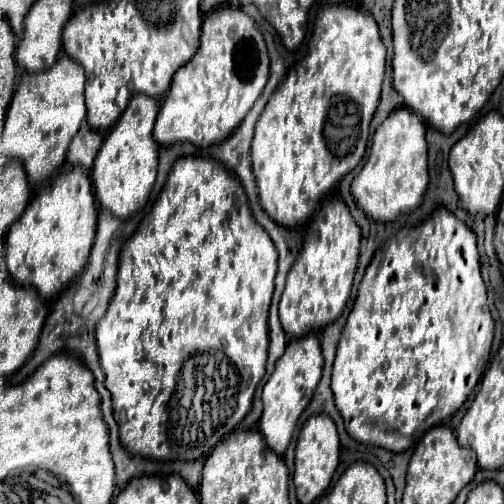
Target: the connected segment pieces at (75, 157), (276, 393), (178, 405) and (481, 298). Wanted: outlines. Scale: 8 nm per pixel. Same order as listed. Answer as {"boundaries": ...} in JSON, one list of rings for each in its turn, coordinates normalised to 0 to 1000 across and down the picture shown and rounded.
{"boundaries":[[[[167,242],[135,294],[131,325],[159,325],[163,333],[179,337],[202,282],[206,282],[206,266],[190,262],[187,254],[175,254],[175,246]]],[[[611,663],[611,667],[599,667],[595,675],[571,679],[563,706],[556,706],[556,714],[548,714],[548,730],[544,730],[540,746],[532,750],[532,758],[524,762],[524,778],[520,778],[524,817],[512,837],[512,849],[524,861],[528,881],[552,905],[560,905],[575,881],[587,833],[599,821],[599,813],[611,806],[627,762],[635,758],[639,726],[643,726],[643,714],[639,714],[639,698],[635,698],[635,679],[627,671],[627,663]]],[[[357,310],[329,353],[329,365],[310,393],[294,437],[282,437],[274,456],[238,496],[234,520],[234,571],[218,595],[210,627],[190,643],[190,687],[198,702],[198,722],[210,742],[210,770],[222,782],[226,829],[238,845],[238,877],[242,885],[274,905],[310,909],[310,913],[389,913],[409,909],[421,889],[456,861],[468,841],[492,821],[500,810],[500,786],[512,758],[524,746],[528,698],[532,698],[532,611],[544,579],[544,548],[548,548],[548,492],[536,468],[504,440],[500,421],[492,413],[492,393],[484,385],[472,353],[437,321],[421,313],[397,310]]],[[[869,409],[837,444],[829,448],[802,448],[786,468],[774,472],[762,488],[754,488],[734,520],[734,528],[722,540],[722,552],[710,571],[710,587],[702,599],[702,611],[683,643],[679,667],[667,687],[667,710],[659,730],[659,778],[671,817],[683,829],[687,857],[722,881],[758,885],[778,897],[802,897],[829,881],[833,865],[865,841],[877,841],[885,829],[893,829],[929,790],[929,782],[940,774],[948,754],[956,750],[968,710],[972,710],[972,683],[980,671],[980,635],[968,611],[968,571],[956,552],[956,520],[952,520],[952,496],[944,484],[944,464],[937,452],[929,452],[917,437],[909,437],[897,421],[889,421],[881,409]]]]}

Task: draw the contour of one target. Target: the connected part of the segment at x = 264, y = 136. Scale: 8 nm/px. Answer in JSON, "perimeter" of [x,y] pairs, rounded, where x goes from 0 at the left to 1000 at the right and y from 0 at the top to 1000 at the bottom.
{"perimeter":[[[647,10],[623,40],[623,60],[611,79],[611,107],[599,115],[583,147],[552,167],[536,190],[524,222],[508,242],[508,262],[500,278],[500,337],[512,365],[516,405],[540,437],[560,448],[583,452],[607,444],[635,393],[722,310],[730,282],[730,250],[738,226],[750,210],[754,171],[762,155],[762,115],[766,95],[754,79],[750,48],[738,40],[734,24],[698,12]]]}

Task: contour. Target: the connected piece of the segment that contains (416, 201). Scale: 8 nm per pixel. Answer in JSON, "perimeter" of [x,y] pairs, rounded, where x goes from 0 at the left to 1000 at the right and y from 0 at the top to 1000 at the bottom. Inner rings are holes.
{"perimeter":[[[806,210],[786,214],[786,222],[746,254],[730,321],[698,361],[698,385],[730,433],[778,440],[790,425],[833,409],[849,369],[841,266],[845,254],[837,234]]]}

